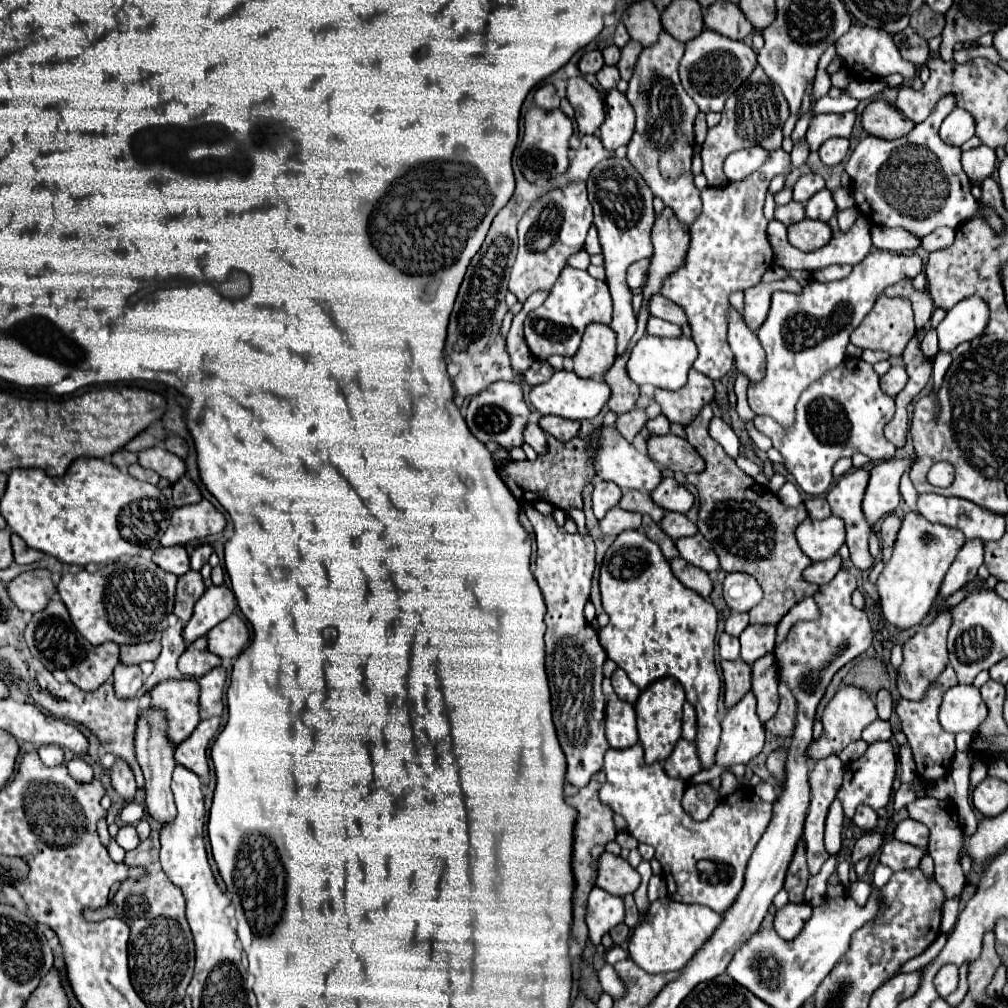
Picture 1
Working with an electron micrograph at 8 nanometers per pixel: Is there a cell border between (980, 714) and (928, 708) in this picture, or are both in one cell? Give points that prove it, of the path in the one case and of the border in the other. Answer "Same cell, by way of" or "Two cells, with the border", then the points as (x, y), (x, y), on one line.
Two cells, with the border (955, 734), (949, 733), (941, 727), (938, 714), (945, 693), (951, 687), (956, 687), (959, 684)

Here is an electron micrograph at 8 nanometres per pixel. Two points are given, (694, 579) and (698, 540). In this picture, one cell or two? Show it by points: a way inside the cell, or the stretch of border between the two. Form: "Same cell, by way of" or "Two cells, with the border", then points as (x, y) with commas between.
Two cells, with the border (679, 556), (681, 556), (685, 561), (691, 563), (692, 566), (699, 567), (700, 570), (706, 571), (708, 574), (710, 574)

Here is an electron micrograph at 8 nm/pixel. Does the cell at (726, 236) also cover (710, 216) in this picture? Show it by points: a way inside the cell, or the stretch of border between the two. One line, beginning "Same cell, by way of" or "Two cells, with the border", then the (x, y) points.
Same cell, by way of (717, 217)

